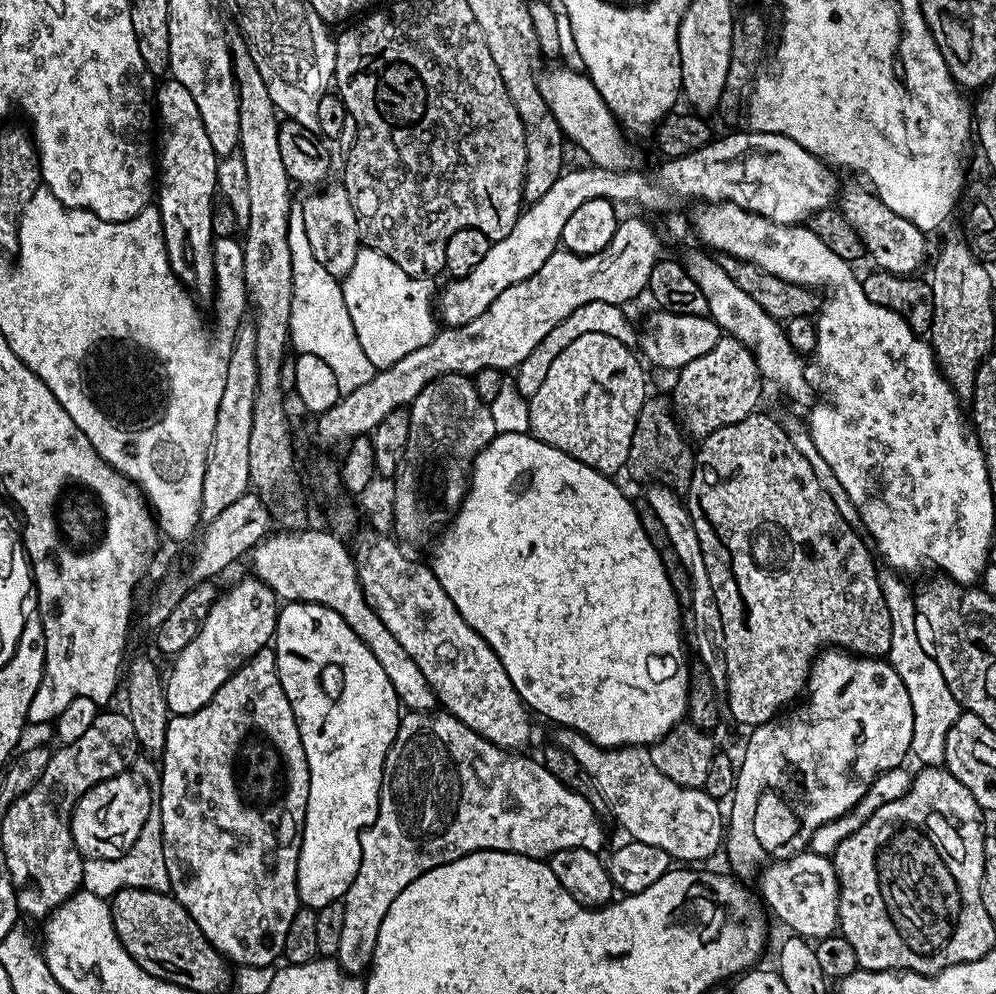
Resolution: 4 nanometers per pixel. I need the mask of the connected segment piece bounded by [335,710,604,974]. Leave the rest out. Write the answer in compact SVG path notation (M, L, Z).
M429 710L427 712L405 711L400 717L400 725L396 731L394 742L384 759L384 769L382 770L382 786L380 787L380 805L378 814L374 822L369 824L363 832L360 833L360 845L362 846L362 858L358 866L358 874L350 886L350 890L344 895L344 917L342 918L342 942L338 942L338 950L335 959L341 968L349 974L367 973L372 959L374 958L374 946L378 942L378 926L382 926L382 918L386 918L386 910L390 910L390 902L414 882L426 870L434 870L434 866L442 866L446 862L454 862L471 852L485 852L494 850L495 852L513 852L523 856L535 856L537 858L547 858L553 856L558 850L570 850L571 848L581 848L599 853L600 847L604 844L604 824L601 817L596 813L590 802L568 789L558 778L550 772L539 759L531 760L519 751L509 751L507 748L494 746L486 738L482 738L474 730L470 730L460 720L455 720L443 710Z

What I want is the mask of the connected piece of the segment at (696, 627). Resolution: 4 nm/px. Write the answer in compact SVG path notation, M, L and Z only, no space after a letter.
M664 484L649 485L644 497L652 506L656 516L663 523L670 544L680 564L685 567L689 574L691 584L690 596L692 596L692 640L696 643L697 657L703 658L708 664L710 678L718 690L728 687L728 675L722 659L724 654L724 639L722 638L722 614L718 614L718 598L714 598L714 586L710 586L710 574L706 570L706 558L702 554L701 543L698 540L697 530L694 529L693 519L690 518L689 510L679 493Z

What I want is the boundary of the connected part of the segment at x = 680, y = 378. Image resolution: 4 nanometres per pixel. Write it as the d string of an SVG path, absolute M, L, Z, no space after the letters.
M721 335L718 346L714 346L710 354L694 358L694 362L679 369L675 376L676 389L670 392L670 399L676 419L689 437L709 436L721 426L742 422L742 418L757 411L756 391L762 385L760 367L756 364L755 354L733 336Z

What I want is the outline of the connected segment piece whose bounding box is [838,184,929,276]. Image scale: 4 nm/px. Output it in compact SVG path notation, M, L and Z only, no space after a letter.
M852 184L848 189L841 191L838 196L838 211L858 230L860 241L864 243L867 255L877 269L892 272L896 276L912 276L924 264L928 256L929 237L914 222L902 218L902 214L894 214L886 202L882 202L875 191L867 187L859 188Z

